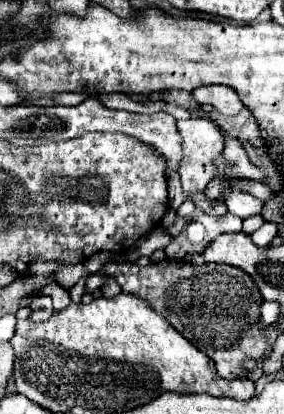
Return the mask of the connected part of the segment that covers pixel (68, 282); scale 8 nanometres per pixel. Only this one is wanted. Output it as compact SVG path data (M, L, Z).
M80 262L80 264L64 264L56 270L56 282L62 284L62 288L66 288L68 292L74 288L74 284L80 280L80 278L88 278L90 274L86 272L86 266Z

